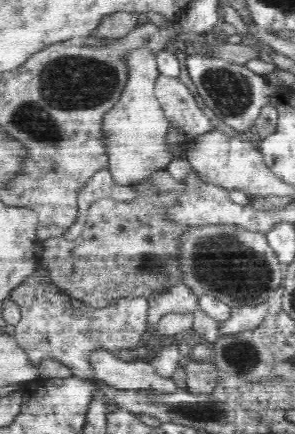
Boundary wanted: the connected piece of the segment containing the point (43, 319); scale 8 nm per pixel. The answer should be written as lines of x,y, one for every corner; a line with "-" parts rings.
40,264
38,270
24,284
20,284
8,298
10,302
16,302
20,307
21,320
16,325
16,334
13,338
18,346
27,354
28,360
39,366
45,359
57,360
59,364
68,367
74,377
81,379
95,380
94,366
90,364
90,356
95,351
105,351
116,355
120,350
133,349
142,344
142,335
147,330
147,309
148,304
137,298
122,298
116,304
106,308
94,308
85,304
77,298
72,298
51,282
47,267

